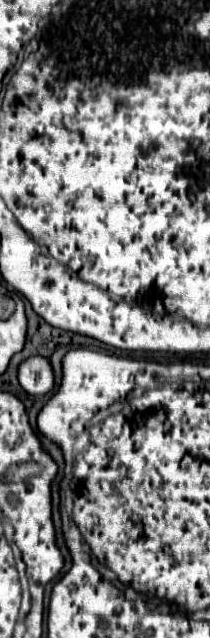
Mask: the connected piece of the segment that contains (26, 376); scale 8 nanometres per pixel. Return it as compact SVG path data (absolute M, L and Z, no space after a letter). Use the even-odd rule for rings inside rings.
M32 356L20 364L18 380L20 380L20 386L28 394L44 396L54 386L54 372L52 372L52 366L46 358Z

